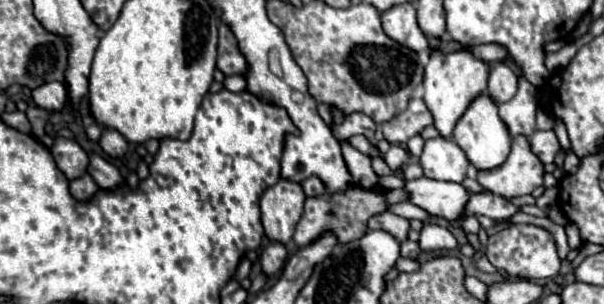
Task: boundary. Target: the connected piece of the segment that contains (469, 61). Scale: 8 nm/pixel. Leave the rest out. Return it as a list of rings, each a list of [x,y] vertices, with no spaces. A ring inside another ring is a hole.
[[[460,47],[450,53],[444,53],[440,49],[430,49],[430,59],[426,65],[426,75],[424,75],[424,103],[434,115],[434,125],[440,131],[442,137],[450,137],[456,121],[460,115],[466,111],[470,101],[478,97],[480,93],[486,91],[490,75],[490,65],[484,63],[482,59],[474,57],[470,47]]]

